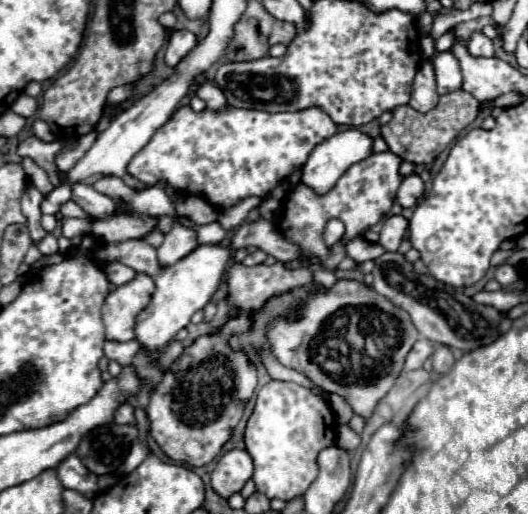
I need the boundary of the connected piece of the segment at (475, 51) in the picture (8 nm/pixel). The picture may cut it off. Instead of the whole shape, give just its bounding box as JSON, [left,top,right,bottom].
[467,33,495,57]

